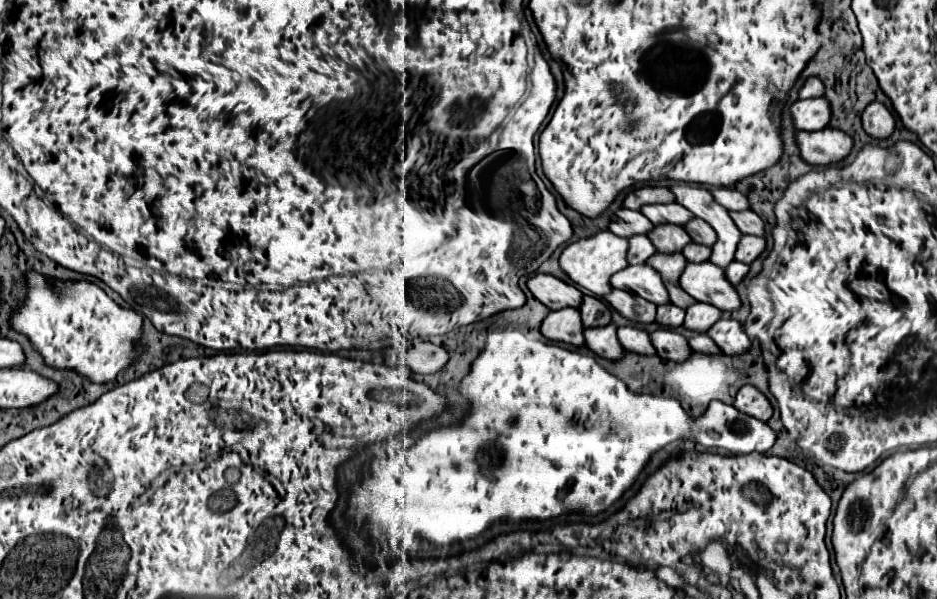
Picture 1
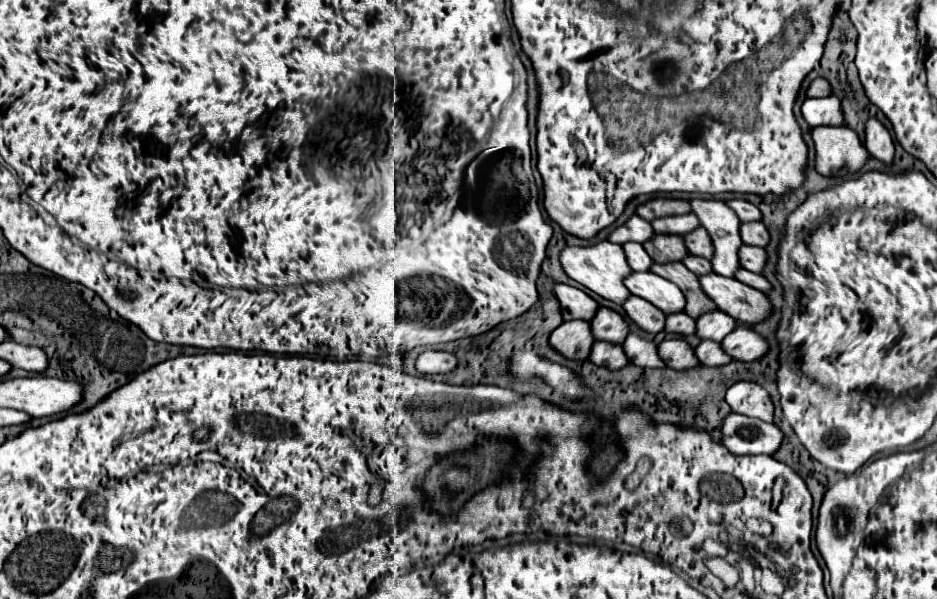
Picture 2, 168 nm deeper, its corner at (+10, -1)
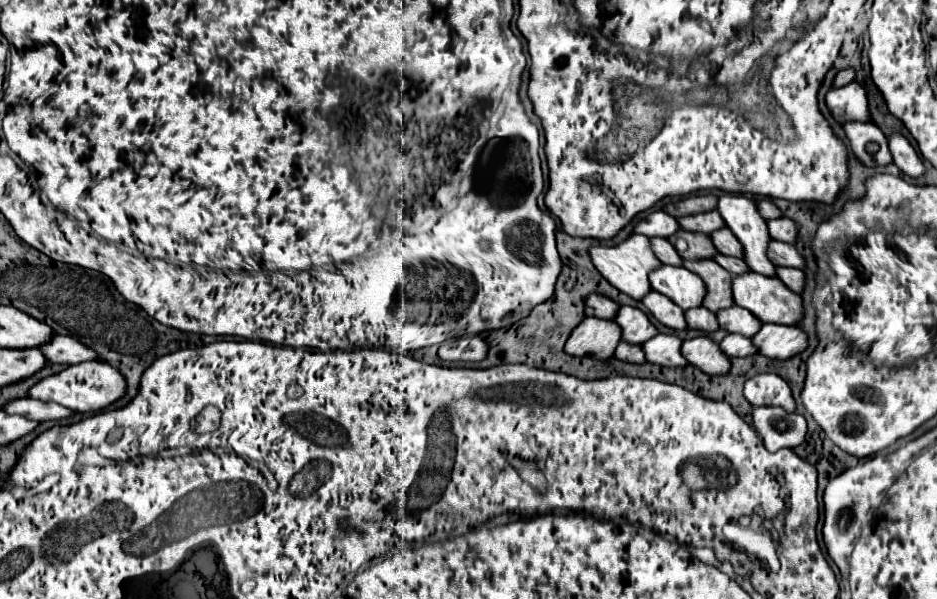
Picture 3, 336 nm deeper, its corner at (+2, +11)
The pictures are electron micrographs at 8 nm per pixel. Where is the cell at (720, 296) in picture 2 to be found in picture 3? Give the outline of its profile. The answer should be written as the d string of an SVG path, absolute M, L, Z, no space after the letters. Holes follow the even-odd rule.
M745 273L733 279L733 295L735 303L739 307L745 307L753 311L757 317L761 317L763 323L783 323L783 325L799 325L803 319L803 299L801 295L793 293L785 283L781 283L777 277L765 277L759 273Z

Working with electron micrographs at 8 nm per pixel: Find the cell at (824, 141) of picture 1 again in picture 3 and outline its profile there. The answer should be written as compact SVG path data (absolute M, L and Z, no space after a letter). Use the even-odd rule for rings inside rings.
M845 123L847 139L855 157L867 167L883 167L893 163L887 137L875 123Z

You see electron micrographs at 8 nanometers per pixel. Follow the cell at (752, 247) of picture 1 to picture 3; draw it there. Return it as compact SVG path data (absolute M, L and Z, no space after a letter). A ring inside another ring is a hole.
M771 241L769 243L769 259L777 267L795 267L795 269L805 269L805 259L797 251L795 245L781 243L781 241Z

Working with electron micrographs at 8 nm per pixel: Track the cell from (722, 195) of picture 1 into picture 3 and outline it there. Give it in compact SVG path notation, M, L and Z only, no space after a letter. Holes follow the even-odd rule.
M769 199L757 201L757 209L759 209L759 213L761 213L765 219L777 219L777 217L781 217L781 211L779 211Z

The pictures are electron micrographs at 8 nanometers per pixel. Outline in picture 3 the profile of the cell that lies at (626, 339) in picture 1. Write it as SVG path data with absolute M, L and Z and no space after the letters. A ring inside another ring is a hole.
M655 335L643 345L645 357L649 363L661 367L687 367L687 359L681 355L681 339L675 335Z

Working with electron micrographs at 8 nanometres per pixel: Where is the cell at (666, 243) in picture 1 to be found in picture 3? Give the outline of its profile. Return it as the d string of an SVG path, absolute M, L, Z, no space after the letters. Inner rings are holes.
M679 231L677 235L669 237L671 243L675 243L675 239L683 239L687 243L687 249L683 251L683 259L691 259L691 261L699 261L699 259L713 259L719 251L715 249L713 241L709 235L701 235L701 233L689 233L689 231Z

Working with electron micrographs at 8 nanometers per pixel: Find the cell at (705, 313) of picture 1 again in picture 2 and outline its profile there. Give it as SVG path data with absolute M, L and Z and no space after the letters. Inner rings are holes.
M715 309L709 313L703 313L697 321L695 321L695 335L699 339L711 339L711 341L721 341L721 337L725 337L727 333L731 333L737 327L735 319L729 317L727 313Z

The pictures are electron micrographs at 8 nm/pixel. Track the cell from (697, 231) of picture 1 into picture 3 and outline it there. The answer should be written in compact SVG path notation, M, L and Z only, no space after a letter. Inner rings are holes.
M725 227L721 231L715 231L715 233L711 233L711 239L719 253L731 255L731 257L743 257L743 249L741 249L737 237L731 233L731 229Z

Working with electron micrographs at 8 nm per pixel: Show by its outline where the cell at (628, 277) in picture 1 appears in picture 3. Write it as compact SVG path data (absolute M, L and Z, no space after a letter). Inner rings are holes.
M663 265L661 269L655 269L649 275L649 281L657 293L667 295L683 311L693 309L693 307L701 307L703 297L707 293L703 279L699 275L687 271L685 267Z

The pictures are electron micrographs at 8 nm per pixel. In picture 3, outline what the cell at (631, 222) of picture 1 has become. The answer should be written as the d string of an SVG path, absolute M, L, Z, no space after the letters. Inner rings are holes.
M655 211L649 213L639 225L635 227L635 233L647 235L647 237L671 237L677 231L681 231L681 225L677 223L675 217L667 215L665 211Z

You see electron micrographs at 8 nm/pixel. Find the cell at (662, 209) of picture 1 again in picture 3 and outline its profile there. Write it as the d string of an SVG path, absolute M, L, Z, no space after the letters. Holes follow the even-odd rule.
M709 211L709 213L699 213L699 215L689 215L689 217L681 217L679 225L685 231L693 231L693 233L713 233L717 229L725 227L723 217L717 211Z

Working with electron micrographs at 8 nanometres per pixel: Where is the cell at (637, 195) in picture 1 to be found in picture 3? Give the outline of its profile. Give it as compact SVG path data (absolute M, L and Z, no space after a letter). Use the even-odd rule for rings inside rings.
M693 195L693 197L687 197L687 199L679 199L677 203L669 203L665 207L665 213L673 215L673 217L685 217L685 215L713 211L715 207L717 207L715 195Z

